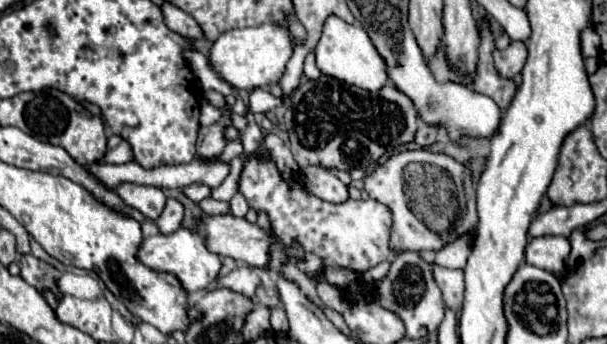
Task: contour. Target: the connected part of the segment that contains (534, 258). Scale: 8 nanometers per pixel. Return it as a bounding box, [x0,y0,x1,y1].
[527,236,571,272]

